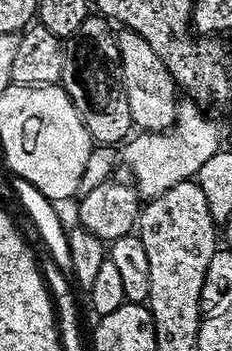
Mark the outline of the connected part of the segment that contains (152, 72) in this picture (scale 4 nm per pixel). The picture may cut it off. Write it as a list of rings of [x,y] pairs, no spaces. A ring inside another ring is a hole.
[[[121,28],[116,33],[116,47],[120,56],[120,81],[126,91],[126,103],[130,103],[133,126],[149,133],[160,133],[170,128],[176,121],[178,86],[166,63],[154,55],[146,39],[129,29]]]

